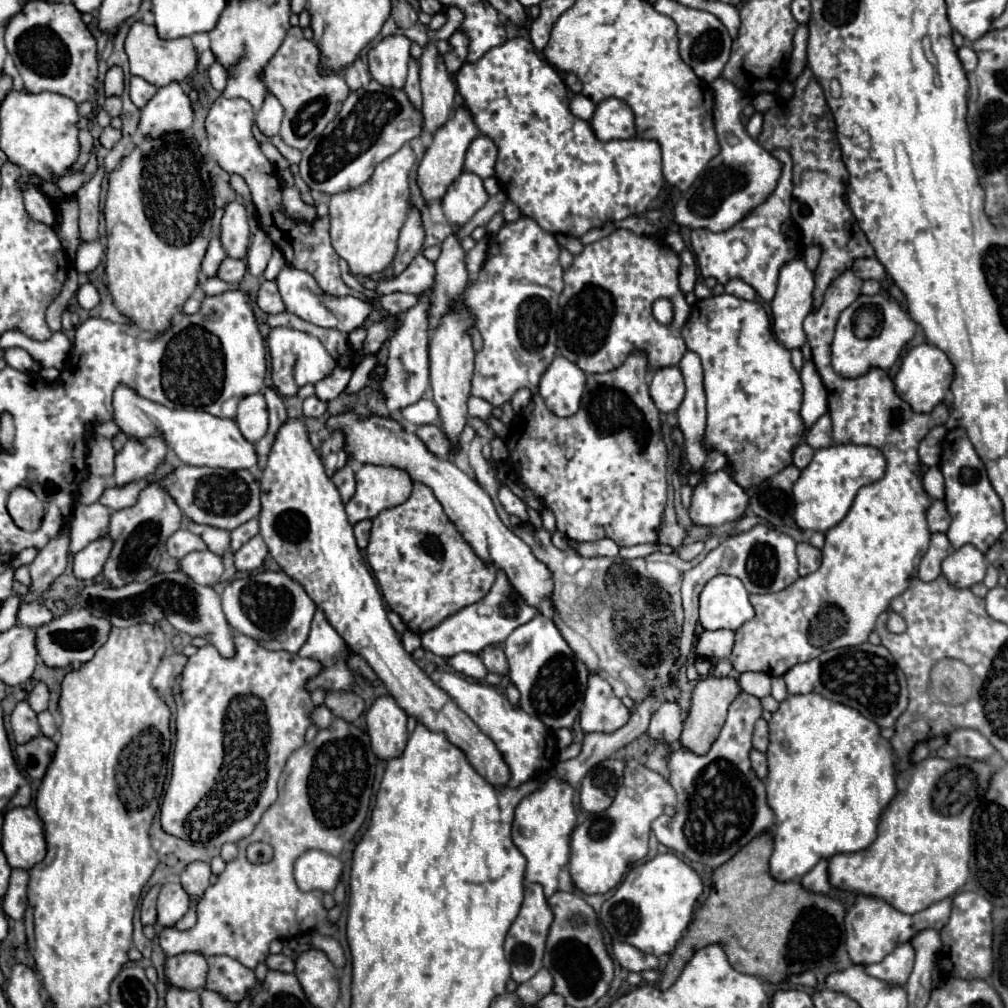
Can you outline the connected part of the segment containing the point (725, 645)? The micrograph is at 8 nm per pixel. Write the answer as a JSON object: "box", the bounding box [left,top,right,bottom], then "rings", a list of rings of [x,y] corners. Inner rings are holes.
{"box":[697,630,735,658],"rings":[[[713,630],[713,632],[703,632],[697,640],[697,656],[699,658],[729,658],[733,650],[733,640],[735,632],[733,630]]]}

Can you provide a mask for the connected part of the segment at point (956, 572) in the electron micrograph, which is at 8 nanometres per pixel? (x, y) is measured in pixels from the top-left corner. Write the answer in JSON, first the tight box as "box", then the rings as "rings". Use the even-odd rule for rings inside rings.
{"box":[943,544,987,588],"rings":[[[965,544],[943,560],[943,576],[957,588],[971,588],[981,582],[987,572],[985,554],[973,544]]]}

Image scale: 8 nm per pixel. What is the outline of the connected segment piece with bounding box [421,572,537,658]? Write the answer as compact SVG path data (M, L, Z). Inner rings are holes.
M501 572L501 574L497 574L497 580L495 580L491 592L483 600L479 600L479 602L459 610L457 614L445 618L433 630L423 632L421 642L423 642L423 648L427 648L433 654L443 656L443 658L459 654L459 652L479 654L489 644L501 644L517 626L529 622L535 614L537 614L537 610L523 602L523 598L507 582L507 576Z

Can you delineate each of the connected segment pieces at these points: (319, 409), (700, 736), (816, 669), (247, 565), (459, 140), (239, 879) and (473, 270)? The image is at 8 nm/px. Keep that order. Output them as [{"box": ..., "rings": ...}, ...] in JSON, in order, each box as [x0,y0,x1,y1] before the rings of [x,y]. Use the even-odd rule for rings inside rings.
[{"box":[303,394,327,418],"rings":[[[317,394],[305,398],[305,402],[303,402],[303,414],[305,414],[305,416],[319,418],[319,416],[325,414],[325,410],[327,410],[327,402],[323,402]]]},{"box":[681,676,741,754],"rings":[[[709,676],[709,678],[703,678],[697,682],[695,690],[693,690],[693,696],[691,696],[691,708],[689,708],[689,718],[685,720],[685,728],[683,728],[683,734],[681,734],[681,744],[697,754],[705,754],[713,740],[719,736],[719,730],[721,726],[725,724],[725,718],[727,718],[727,708],[731,706],[731,702],[737,698],[737,694],[741,692],[739,688],[739,682],[735,678],[715,678],[715,676]]]},{"box":[783,642,909,728],"rings":[[[863,642],[859,648],[839,648],[823,652],[809,662],[795,664],[783,674],[783,678],[789,694],[817,692],[833,702],[859,708],[865,718],[877,722],[881,728],[893,728],[897,718],[907,708],[909,694],[903,670],[897,666],[885,646],[873,646],[871,642]]]},{"box":[235,536,267,572],"rings":[[[253,536],[247,544],[243,544],[237,552],[235,552],[235,568],[241,572],[249,572],[255,570],[263,564],[267,556],[267,546],[263,542],[261,536]]]},{"box":[417,106,479,202],"rings":[[[459,106],[453,116],[435,132],[433,136],[433,144],[427,148],[421,164],[419,164],[419,178],[417,184],[425,196],[427,202],[433,202],[435,198],[443,198],[447,186],[459,178],[459,174],[463,172],[463,162],[465,162],[465,152],[471,144],[471,140],[479,134],[473,116],[469,114],[469,110],[465,106]]]},{"box":[159,718,377,970],"rings":[[[333,718],[331,726],[319,730],[313,742],[295,750],[283,770],[277,802],[269,806],[253,834],[237,844],[239,856],[227,862],[217,882],[211,884],[199,900],[197,924],[185,932],[175,928],[163,928],[159,932],[159,944],[165,954],[225,954],[253,970],[265,962],[273,940],[309,932],[335,936],[337,926],[327,918],[323,892],[299,890],[293,878],[293,860],[307,850],[323,850],[331,856],[341,854],[343,844],[351,840],[365,822],[373,790],[375,760],[377,756],[371,750],[367,732],[343,718]],[[259,840],[273,846],[273,858],[263,864],[253,864],[247,860],[245,848]]]},{"box":[467,238,487,274],"rings":[[[483,238],[483,240],[477,242],[477,246],[467,256],[467,270],[469,270],[469,274],[477,274],[481,270],[483,262],[485,262],[485,254],[487,254],[487,240]]]}]

